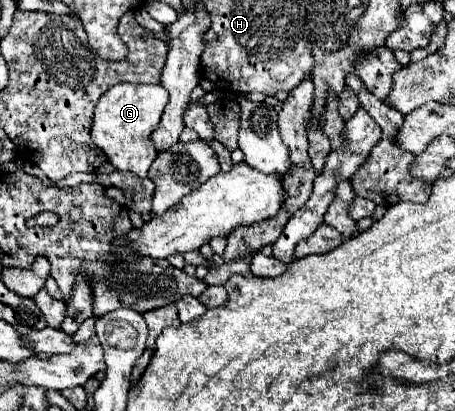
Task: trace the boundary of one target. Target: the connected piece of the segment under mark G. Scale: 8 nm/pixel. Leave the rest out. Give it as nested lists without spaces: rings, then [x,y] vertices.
[[[117,83],[99,99],[91,125],[91,141],[107,155],[109,163],[113,163],[115,169],[131,171],[139,177],[147,177],[149,167],[157,157],[157,151],[149,141],[149,135],[157,129],[167,99],[169,95],[159,83],[155,85]]]

